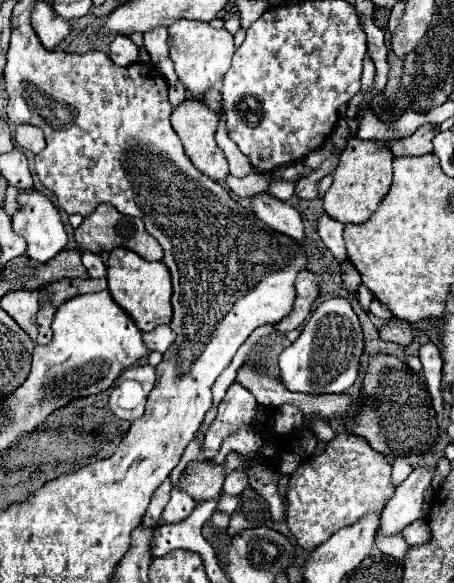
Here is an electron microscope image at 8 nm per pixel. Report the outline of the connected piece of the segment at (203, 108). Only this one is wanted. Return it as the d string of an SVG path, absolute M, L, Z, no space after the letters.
M188 98L178 108L174 108L174 112L172 112L172 128L180 136L184 152L190 158L190 162L202 174L206 174L212 180L216 180L216 182L222 184L226 180L226 176L228 176L228 162L226 162L222 150L218 148L218 144L214 140L214 134L216 134L216 128L218 128L218 116L202 100Z

